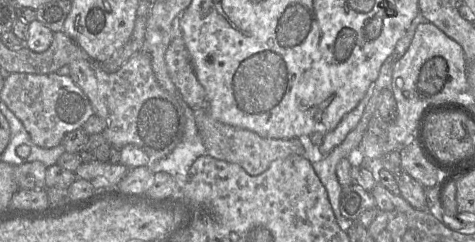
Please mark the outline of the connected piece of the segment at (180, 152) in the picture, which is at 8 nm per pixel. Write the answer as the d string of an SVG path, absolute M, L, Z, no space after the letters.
M198 131L194 139L181 141L166 157L159 160L150 160L147 167L155 175L158 172L171 174L178 186L179 193L184 188L190 167L202 155L206 154L203 140Z

